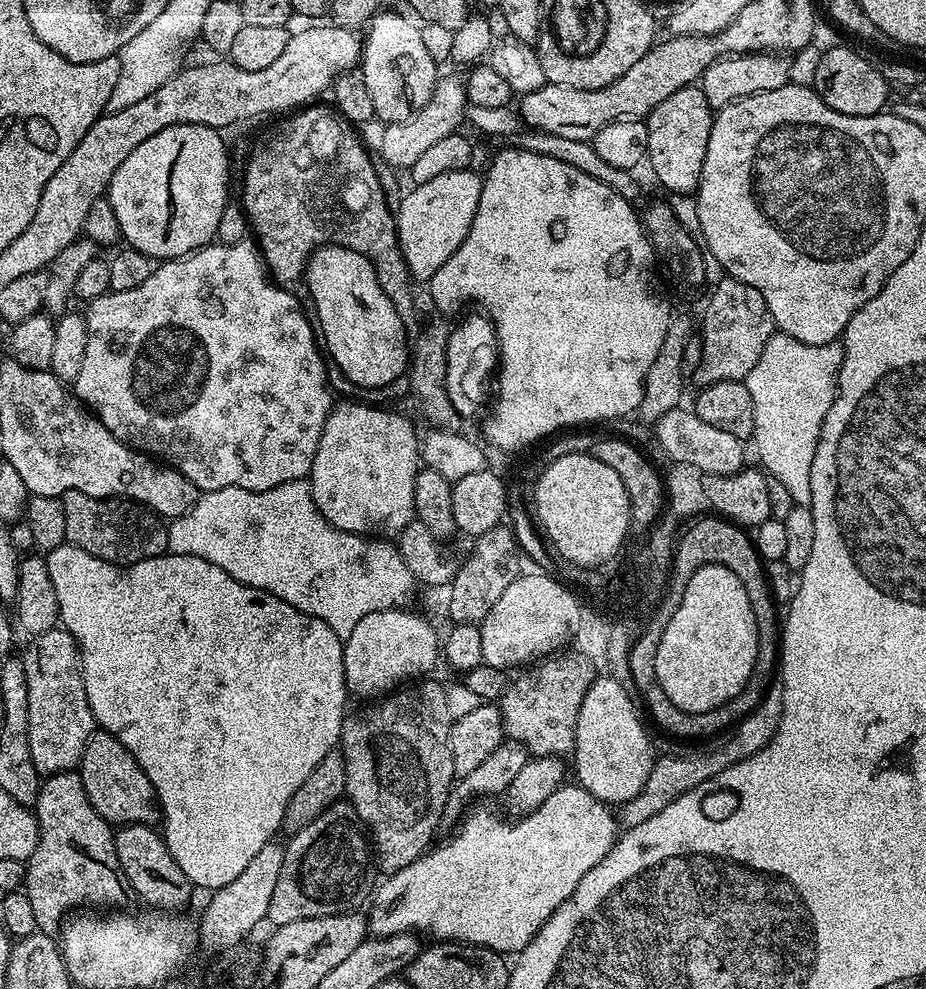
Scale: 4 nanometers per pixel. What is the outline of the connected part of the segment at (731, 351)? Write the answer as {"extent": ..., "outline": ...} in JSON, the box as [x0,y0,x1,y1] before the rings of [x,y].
{"extent":[694,279,774,386],"outline":[[[723,279],[717,282],[704,308],[702,362],[698,362],[694,377],[700,386],[727,380],[747,381],[750,370],[754,370],[758,358],[762,358],[762,350],[766,350],[766,342],[774,331],[772,315],[762,294],[741,280]]]}

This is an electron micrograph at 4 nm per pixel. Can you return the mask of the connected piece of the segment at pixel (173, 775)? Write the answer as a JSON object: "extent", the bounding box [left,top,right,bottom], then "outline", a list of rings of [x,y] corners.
{"extent":[46,542,350,890],"outline":[[[65,542],[49,551],[46,559],[54,594],[58,594],[60,624],[76,640],[80,673],[92,717],[103,731],[114,734],[114,738],[130,750],[146,778],[150,778],[160,801],[162,835],[174,862],[182,866],[182,874],[186,874],[197,889],[215,890],[226,886],[226,882],[234,882],[234,878],[246,870],[254,854],[258,854],[262,846],[273,843],[275,836],[272,835],[281,831],[287,803],[297,793],[298,786],[310,777],[322,758],[339,745],[346,719],[344,703],[350,700],[349,690],[344,685],[344,640],[334,634],[322,618],[314,618],[266,590],[230,578],[222,566],[214,566],[214,562],[206,562],[206,558],[165,554],[121,566],[94,558],[94,554],[86,554],[86,550]]]}

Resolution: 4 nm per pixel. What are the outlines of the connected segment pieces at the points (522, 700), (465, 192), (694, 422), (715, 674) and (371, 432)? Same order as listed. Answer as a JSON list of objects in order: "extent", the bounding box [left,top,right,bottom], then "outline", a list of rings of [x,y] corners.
[{"extent":[498,658,594,757],"outline":[[[577,658],[549,665],[540,662],[528,671],[532,670],[517,680],[515,677],[498,701],[505,737],[517,740],[532,756],[567,757],[576,747],[578,710],[592,684],[594,671]]]},{"extent":[395,170,483,282],"outline":[[[472,170],[438,174],[438,178],[430,178],[430,182],[422,182],[403,193],[395,213],[396,232],[400,235],[400,249],[413,281],[427,282],[432,275],[462,246],[466,234],[470,230],[470,222],[474,222],[474,214],[478,210],[478,202],[482,194],[483,179],[475,176]]]},{"extent":[655,406,745,476],"outline":[[[681,406],[662,414],[662,418],[655,421],[656,440],[660,448],[672,460],[685,464],[685,469],[695,470],[700,474],[710,476],[729,476],[745,467],[744,444],[741,437],[730,434],[726,430],[718,430],[718,426],[710,426],[710,422],[702,422],[695,411],[686,410]]]},{"extent":[654,564,758,714],"outline":[[[707,564],[706,566],[702,566],[693,574],[690,582],[686,582],[684,593],[678,602],[678,610],[673,612],[673,616],[668,621],[665,630],[662,631],[661,641],[658,642],[657,654],[654,655],[655,683],[662,686],[666,698],[670,698],[670,702],[674,702],[674,706],[678,706],[678,710],[686,710],[690,714],[702,714],[703,712],[714,710],[726,702],[730,702],[730,698],[734,698],[739,692],[744,691],[744,687],[753,679],[757,658],[758,626],[754,618],[754,610],[750,610],[750,598],[746,598],[746,590],[742,586],[742,582],[738,582],[735,574],[730,570],[726,570],[724,564]]]},{"extent":[310,404,421,538],"outline":[[[340,404],[333,407],[326,418],[318,454],[314,454],[310,483],[312,497],[321,512],[333,526],[343,532],[356,532],[369,538],[396,538],[416,514],[414,490],[416,473],[421,467],[420,440],[412,429],[413,421],[407,415],[387,412],[384,406]]]}]

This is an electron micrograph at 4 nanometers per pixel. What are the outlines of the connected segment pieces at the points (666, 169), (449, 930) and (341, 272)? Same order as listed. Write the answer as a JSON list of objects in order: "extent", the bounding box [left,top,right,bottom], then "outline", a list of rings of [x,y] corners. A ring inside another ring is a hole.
[{"extent":[646,86,714,196],"outline":[[[698,86],[674,90],[666,102],[662,102],[646,117],[648,126],[647,163],[652,163],[656,180],[668,194],[686,196],[695,193],[700,186],[702,162],[706,162],[706,146],[710,142],[710,130],[714,110],[706,102]]]},{"extent":[366,782,618,954],"outline":[[[575,782],[561,784],[538,810],[512,818],[516,820],[503,820],[498,813],[484,808],[471,812],[463,817],[457,836],[450,837],[445,844],[437,843],[410,862],[410,866],[385,875],[381,884],[379,881],[366,912],[368,930],[373,937],[425,932],[436,942],[473,944],[501,954],[519,954],[556,913],[558,906],[574,894],[586,873],[606,858],[618,839],[618,820],[613,809],[595,800]]]},{"extent":[302,244,410,390],"outline":[[[326,244],[319,247],[309,257],[302,280],[303,283],[308,283],[308,292],[312,295],[312,304],[316,307],[314,320],[318,325],[323,347],[326,349],[330,360],[330,355],[332,355],[333,362],[340,367],[341,374],[350,383],[357,384],[358,387],[366,388],[366,390],[382,389],[394,381],[394,378],[405,375],[406,369],[409,367],[410,336],[404,329],[402,318],[398,316],[389,298],[382,292],[375,266],[371,261],[362,253],[343,248],[342,245]]]}]

